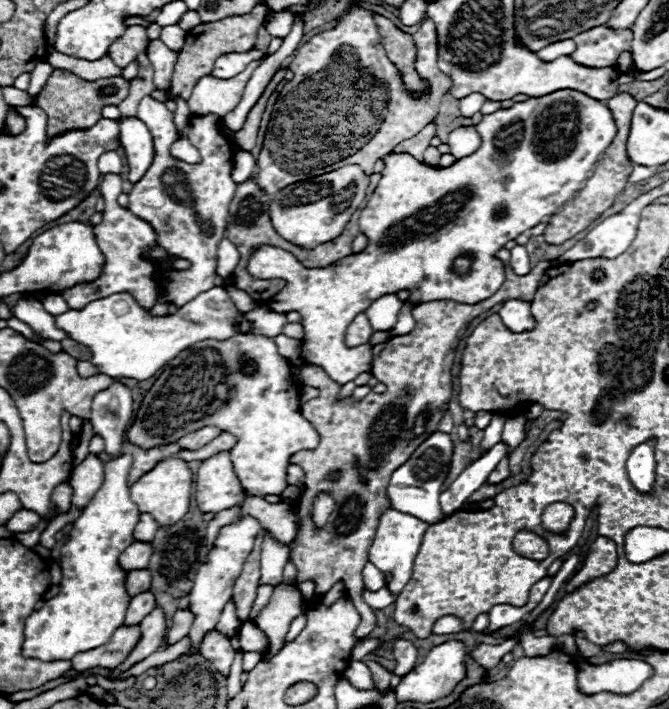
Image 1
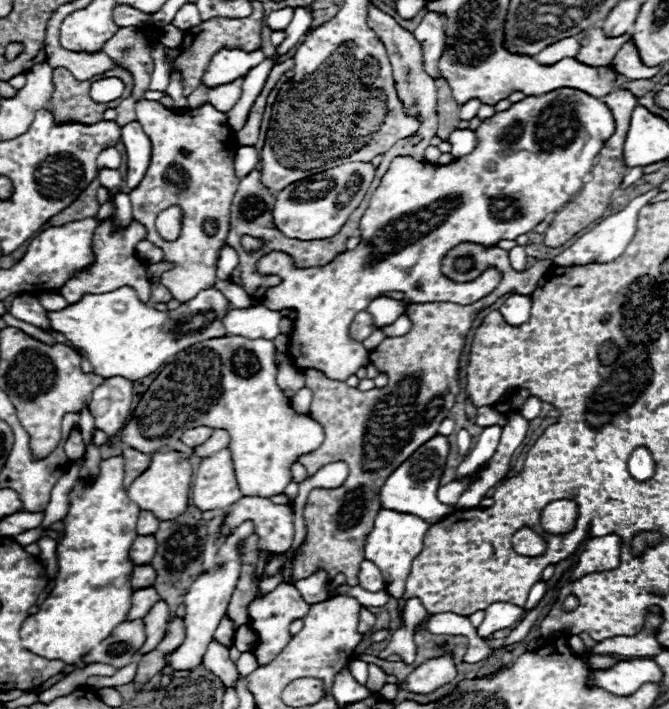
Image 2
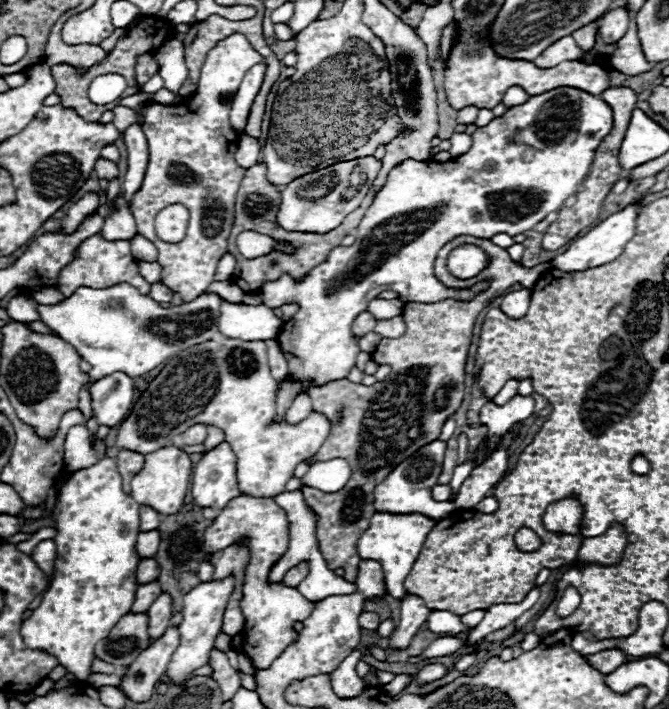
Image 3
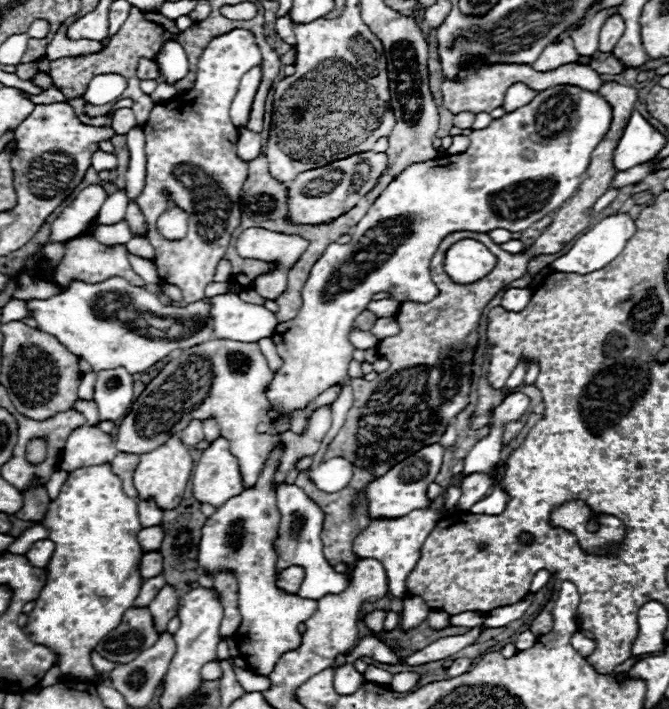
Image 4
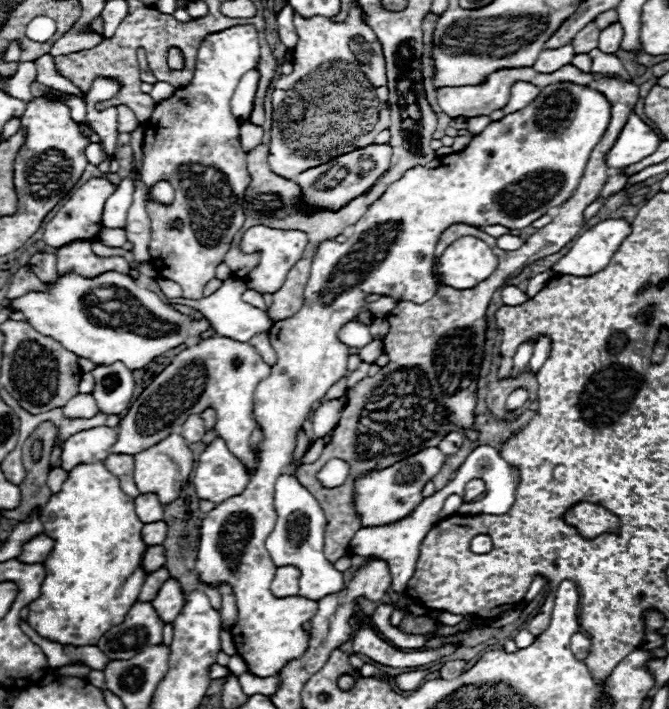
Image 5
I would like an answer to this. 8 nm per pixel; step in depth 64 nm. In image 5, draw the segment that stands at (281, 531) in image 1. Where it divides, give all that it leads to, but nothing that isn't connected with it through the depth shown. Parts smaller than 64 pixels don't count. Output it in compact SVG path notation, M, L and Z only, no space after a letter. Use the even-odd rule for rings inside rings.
M570 82L550 84L526 108L506 114L502 120L490 122L490 126L484 128L484 132L472 136L470 144L462 152L438 156L428 166L418 166L410 168L410 172L404 172L404 176L390 184L390 188L354 224L354 234L350 240L346 240L344 244L326 240L316 250L310 278L304 290L302 310L288 320L276 322L268 332L278 362L272 366L270 376L262 380L256 388L254 418L264 430L260 466L252 476L250 484L246 486L246 492L218 504L212 512L206 514L200 528L202 536L196 572L206 584L232 584L236 594L238 622L234 624L230 634L234 638L238 656L244 658L250 674L274 676L286 662L302 656L302 652L308 648L308 632L302 630L302 624L316 614L318 604L314 600L304 600L302 596L276 598L270 592L270 584L276 576L276 566L264 542L276 526L274 482L282 474L282 470L292 462L292 454L296 448L296 432L304 424L312 402L320 400L334 382L348 374L346 362L350 356L350 346L338 340L340 328L364 310L368 294L384 294L396 300L410 300L416 304L424 304L426 300L430 300L436 294L436 280L432 276L432 252L442 230L450 228L452 224L468 224L474 228L500 224L510 230L522 230L540 216L544 216L550 208L558 208L562 202L566 202L574 194L588 164L590 152L604 136L610 117L610 103L594 88Z

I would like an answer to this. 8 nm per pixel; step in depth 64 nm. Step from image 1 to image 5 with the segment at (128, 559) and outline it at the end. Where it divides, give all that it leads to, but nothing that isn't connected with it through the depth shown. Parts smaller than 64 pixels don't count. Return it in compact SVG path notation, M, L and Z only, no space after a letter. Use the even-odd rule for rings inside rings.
M152 522L152 524L144 524L142 528L142 540L146 546L154 546L154 544L162 544L162 540L166 538L166 524L160 522Z

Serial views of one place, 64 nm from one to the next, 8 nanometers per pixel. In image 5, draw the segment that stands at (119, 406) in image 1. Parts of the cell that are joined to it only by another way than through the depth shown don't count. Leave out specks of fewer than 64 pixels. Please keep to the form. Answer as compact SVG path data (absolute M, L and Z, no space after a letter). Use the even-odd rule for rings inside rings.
M124 364L100 366L92 370L96 380L94 384L94 400L104 414L122 414L130 408L134 392L133 373Z

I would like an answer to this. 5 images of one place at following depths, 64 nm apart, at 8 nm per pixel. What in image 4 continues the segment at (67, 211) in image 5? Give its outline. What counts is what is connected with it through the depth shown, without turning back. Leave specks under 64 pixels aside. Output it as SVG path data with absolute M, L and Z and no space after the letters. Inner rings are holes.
M88 186L88 188L84 188L62 210L62 214L52 224L50 240L52 242L64 242L64 240L72 240L72 238L82 236L90 228L92 220L98 216L98 210L104 204L106 196L108 194L104 192L102 186Z

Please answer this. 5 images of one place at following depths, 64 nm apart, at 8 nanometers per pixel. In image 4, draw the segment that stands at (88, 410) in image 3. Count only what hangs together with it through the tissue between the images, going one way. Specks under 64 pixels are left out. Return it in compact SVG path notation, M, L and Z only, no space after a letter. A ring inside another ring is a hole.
M110 278L102 284L86 284L86 282L72 282L68 290L62 290L58 296L50 300L28 300L28 310L32 312L32 318L38 322L38 328L42 332L48 332L56 336L70 352L90 362L92 372L86 374L78 388L80 400L92 400L92 386L94 386L94 374L100 370L110 370L124 366L130 374L146 372L150 366L154 366L158 360L166 358L174 350L184 350L196 344L202 344L214 336L214 320L210 316L210 304L206 300L192 302L188 306L164 306L152 292L144 288L136 288L128 284L124 278ZM106 294L122 294L128 296L130 306L138 314L152 314L160 318L176 318L182 320L182 324L190 330L188 338L184 340L164 340L164 338L150 338L134 330L132 322L122 322L118 316L104 316L98 310L98 300Z

